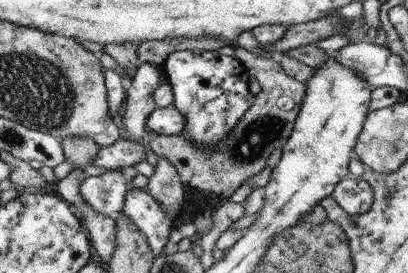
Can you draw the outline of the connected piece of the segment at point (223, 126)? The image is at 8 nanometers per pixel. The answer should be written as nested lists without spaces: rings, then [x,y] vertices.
[[[179,50],[161,65],[172,89],[173,107],[184,120],[183,134],[198,148],[212,148],[228,136],[239,118],[252,106],[254,95],[247,88],[247,70],[235,57],[208,50]]]

